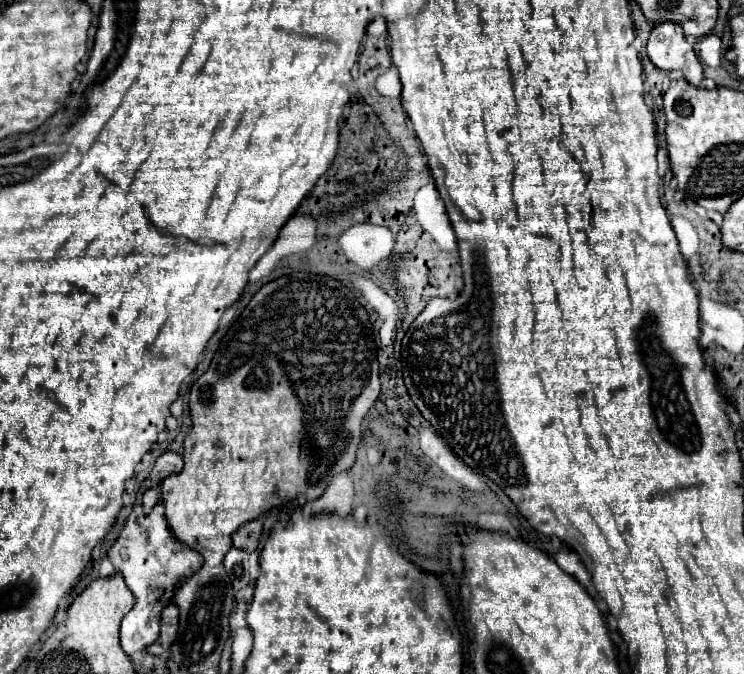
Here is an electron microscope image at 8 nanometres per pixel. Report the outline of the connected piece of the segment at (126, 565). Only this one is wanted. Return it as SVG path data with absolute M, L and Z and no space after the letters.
M158 504L150 514L144 514L140 506L134 506L120 536L108 550L108 558L114 568L122 572L126 586L136 598L134 608L124 616L120 626L120 642L126 654L144 652L160 636L160 614L172 602L176 584L190 578L202 566L202 556L182 544L172 532L164 516L164 506Z

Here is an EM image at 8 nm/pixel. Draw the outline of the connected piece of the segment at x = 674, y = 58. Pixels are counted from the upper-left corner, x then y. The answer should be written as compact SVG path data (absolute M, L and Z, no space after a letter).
M674 22L656 24L648 40L648 56L662 70L680 70L692 86L704 80L702 64L694 52L694 44L684 36L682 26Z

